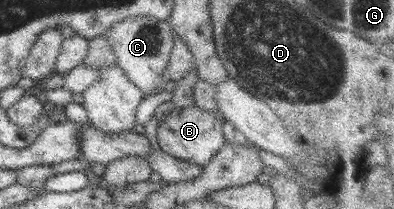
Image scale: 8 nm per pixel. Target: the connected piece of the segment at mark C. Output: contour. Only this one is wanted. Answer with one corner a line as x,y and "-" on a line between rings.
136,16
116,22
105,36
113,50
115,64
144,95
159,90
158,87
167,82
163,74
175,41
172,26
168,21
157,21
155,17
149,16

